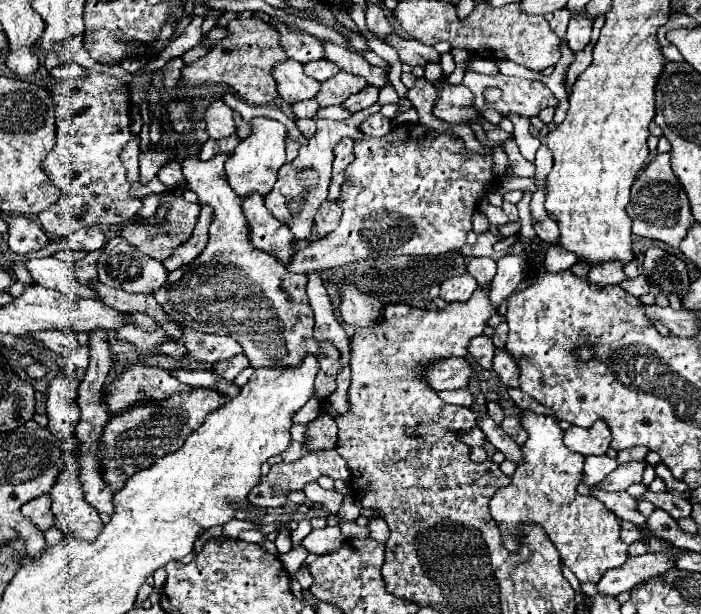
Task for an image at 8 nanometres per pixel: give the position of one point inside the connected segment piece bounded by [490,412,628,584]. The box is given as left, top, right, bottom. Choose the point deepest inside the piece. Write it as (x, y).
(543, 491)

